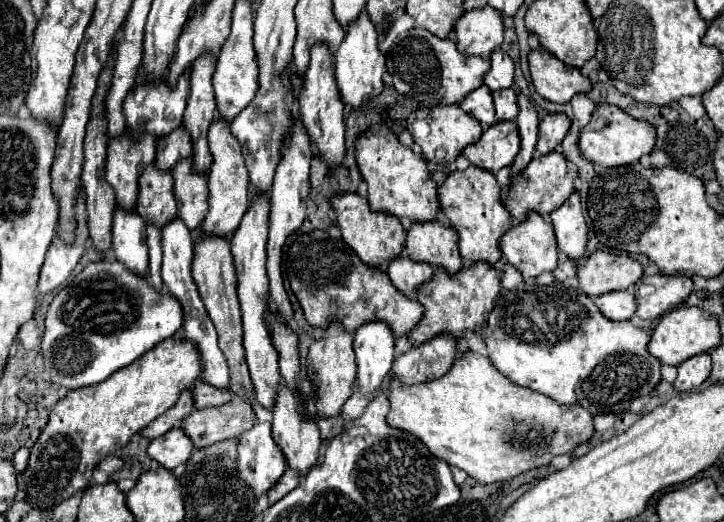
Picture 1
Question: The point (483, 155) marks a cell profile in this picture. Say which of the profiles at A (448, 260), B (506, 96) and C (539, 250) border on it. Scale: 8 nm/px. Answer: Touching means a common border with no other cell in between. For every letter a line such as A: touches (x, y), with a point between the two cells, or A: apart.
A: apart
B: touches (507, 120)
C: apart

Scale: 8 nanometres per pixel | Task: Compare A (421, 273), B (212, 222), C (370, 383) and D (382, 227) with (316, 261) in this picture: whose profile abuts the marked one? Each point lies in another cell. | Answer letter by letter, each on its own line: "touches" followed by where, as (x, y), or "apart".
A: touches (395, 286)
B: apart
C: touches (377, 321)
D: touches (359, 257)

